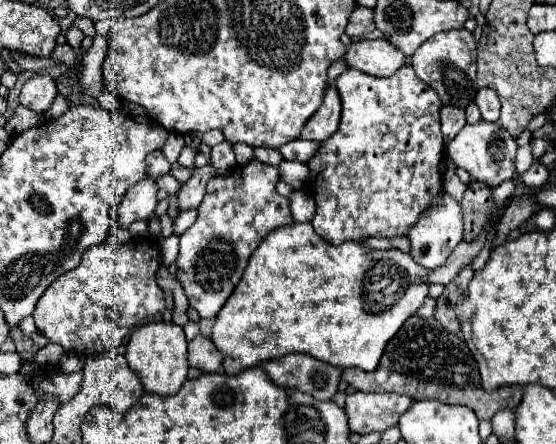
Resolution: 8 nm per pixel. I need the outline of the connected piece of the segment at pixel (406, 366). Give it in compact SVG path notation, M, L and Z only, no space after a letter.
M413 314L405 326L389 340L385 354L373 372L345 368L343 380L359 392L397 392L411 400L439 400L443 404L459 404L471 408L479 420L491 420L497 410L515 410L521 404L521 386L503 386L487 394L481 386L481 376L467 344L453 332L443 334L443 326L435 318L419 318Z

